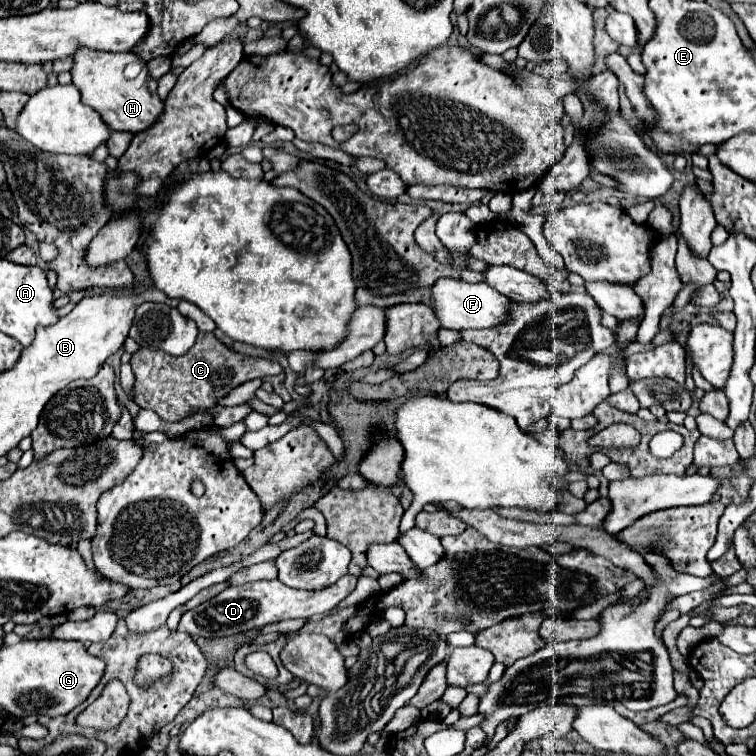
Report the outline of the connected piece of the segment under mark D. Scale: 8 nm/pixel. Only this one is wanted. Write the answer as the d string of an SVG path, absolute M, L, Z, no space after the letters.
M344 575L334 585L322 591L304 591L292 589L282 585L278 579L274 581L254 581L250 587L228 587L218 593L214 599L198 605L192 611L186 611L178 623L178 631L186 631L192 637L222 637L222 635L236 635L246 633L250 629L260 629L264 625L282 621L282 619L312 619L316 615L328 613L332 607L338 605L350 591L354 591L358 577Z

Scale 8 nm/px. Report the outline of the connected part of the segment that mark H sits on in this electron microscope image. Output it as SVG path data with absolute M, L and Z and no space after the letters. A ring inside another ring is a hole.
M78 47L74 53L74 65L72 65L72 83L78 87L82 101L96 109L104 123L114 131L130 131L138 133L146 127L150 127L158 113L162 113L162 99L156 95L156 81L152 81L146 63L136 53L104 53L94 51L88 47ZM130 63L142 63L142 71L134 79L124 77L124 69Z

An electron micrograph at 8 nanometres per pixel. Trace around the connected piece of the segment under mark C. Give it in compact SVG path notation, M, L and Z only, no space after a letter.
M200 331L192 349L180 357L170 357L166 353L138 349L132 353L132 371L136 377L134 383L134 401L142 409L152 409L162 421L182 421L198 411L212 409L220 399L224 399L234 387L256 379L258 375L270 377L282 371L278 361L256 359L240 355L224 347L212 333Z

